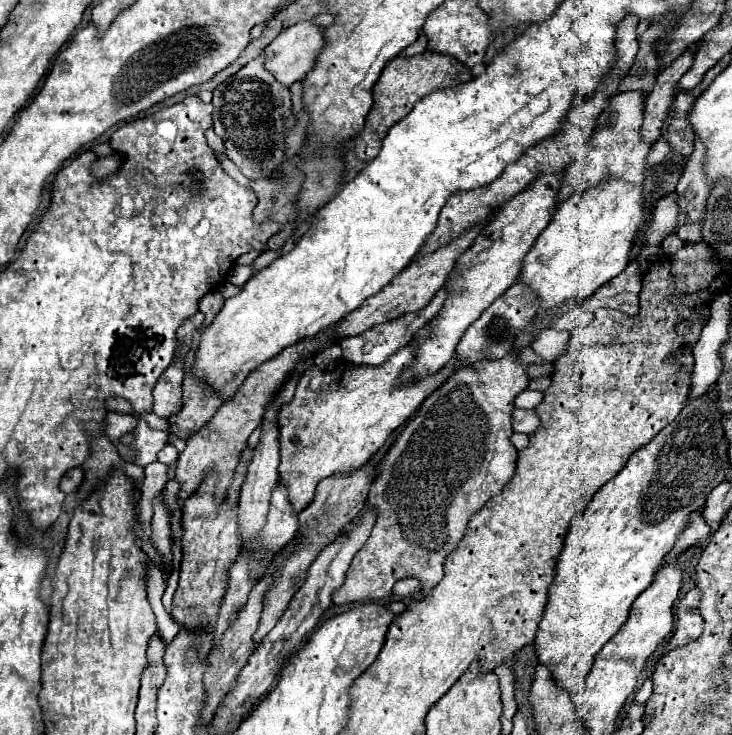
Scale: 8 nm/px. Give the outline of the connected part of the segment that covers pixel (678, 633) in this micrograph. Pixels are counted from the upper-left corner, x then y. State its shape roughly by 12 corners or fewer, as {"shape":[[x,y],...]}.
{"shape":[[700,588],[676,604],[676,628],[668,650],[702,634]]}

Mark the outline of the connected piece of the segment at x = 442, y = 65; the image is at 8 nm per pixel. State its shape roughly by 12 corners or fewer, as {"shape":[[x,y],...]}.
{"shape":[[426,50],[396,56],[352,150],[374,160],[420,98],[470,82],[470,68]]}

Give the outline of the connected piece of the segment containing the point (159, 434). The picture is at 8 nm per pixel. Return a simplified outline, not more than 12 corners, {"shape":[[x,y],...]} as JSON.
{"shape":[[140,416],[132,432],[138,452],[134,464],[148,466],[168,436],[152,430]]}

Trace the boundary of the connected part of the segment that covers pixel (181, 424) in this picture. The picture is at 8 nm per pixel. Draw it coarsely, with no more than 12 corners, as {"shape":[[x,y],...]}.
{"shape":[[192,374],[182,380],[182,408],[168,418],[172,438],[196,434],[222,406]]}

